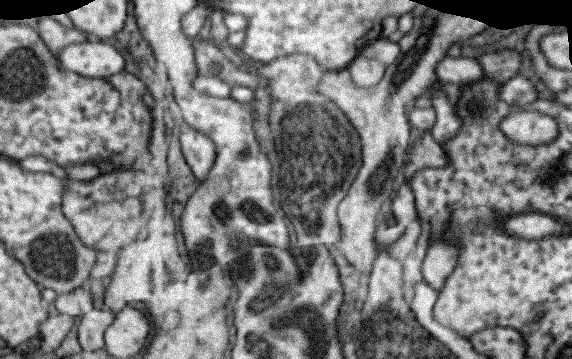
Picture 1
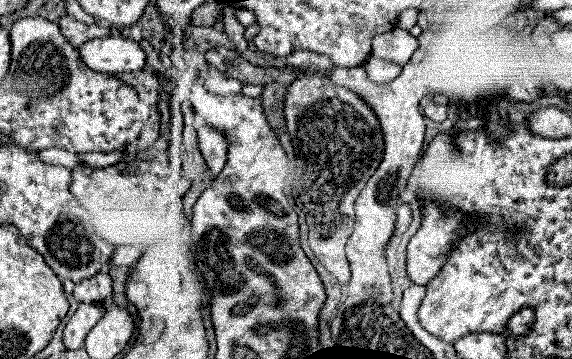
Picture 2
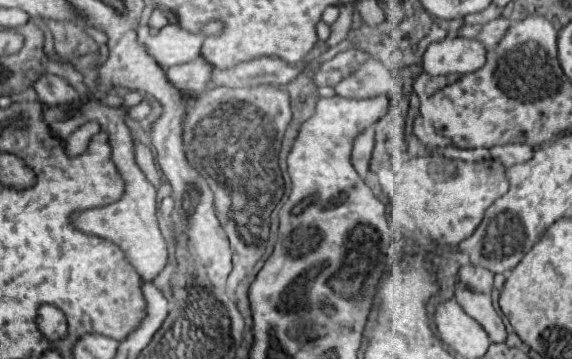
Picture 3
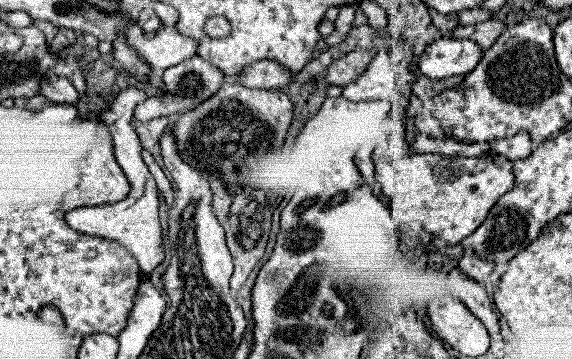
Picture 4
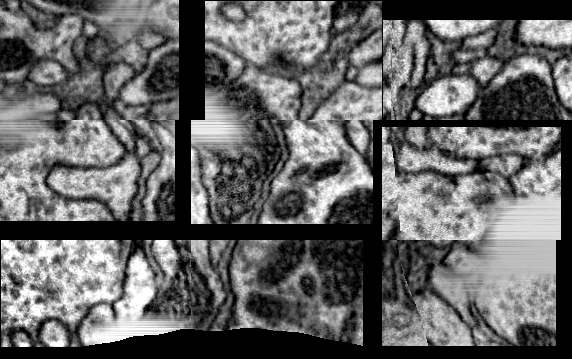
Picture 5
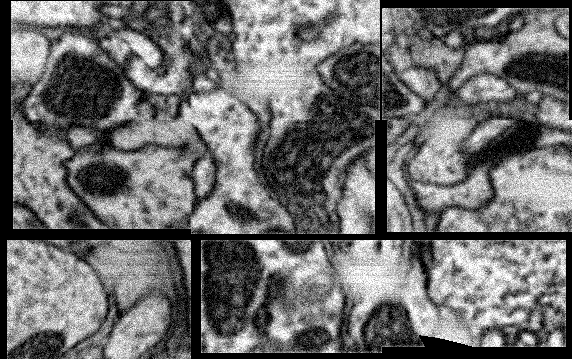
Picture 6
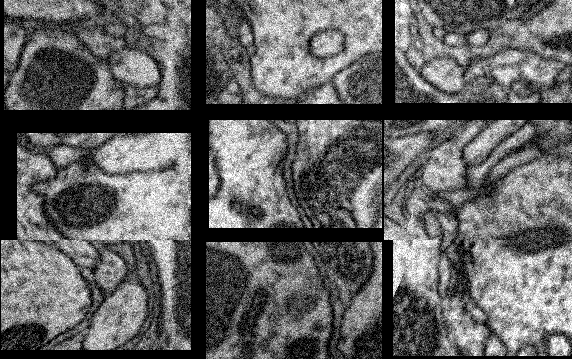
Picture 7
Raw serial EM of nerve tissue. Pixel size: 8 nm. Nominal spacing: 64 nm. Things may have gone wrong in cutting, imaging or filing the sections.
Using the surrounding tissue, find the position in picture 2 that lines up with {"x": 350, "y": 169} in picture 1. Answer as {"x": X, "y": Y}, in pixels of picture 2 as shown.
{"x": 367, "y": 164}

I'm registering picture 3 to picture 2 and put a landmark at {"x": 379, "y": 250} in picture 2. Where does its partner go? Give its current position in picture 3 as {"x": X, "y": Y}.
{"x": 192, "y": 250}

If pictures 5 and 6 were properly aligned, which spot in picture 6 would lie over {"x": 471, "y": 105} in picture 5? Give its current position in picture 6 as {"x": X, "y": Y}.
{"x": 126, "y": 83}

